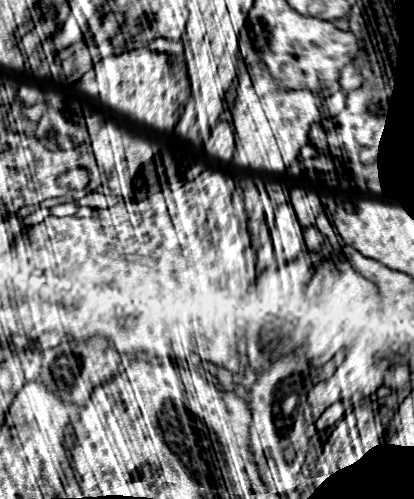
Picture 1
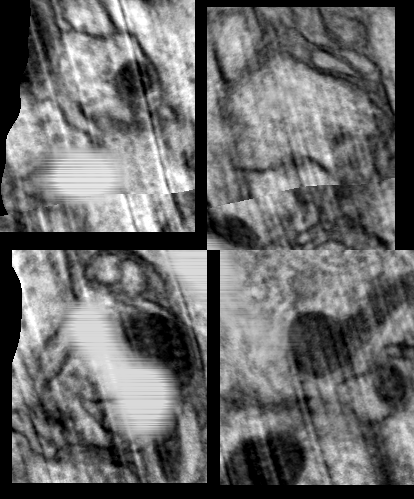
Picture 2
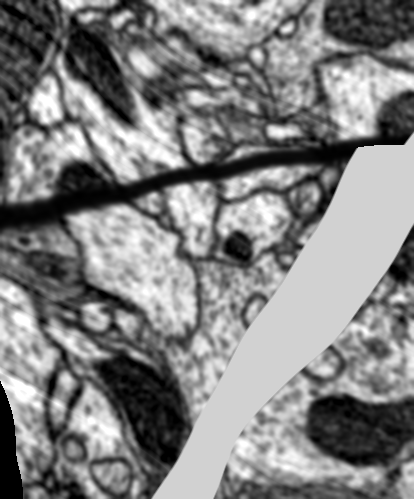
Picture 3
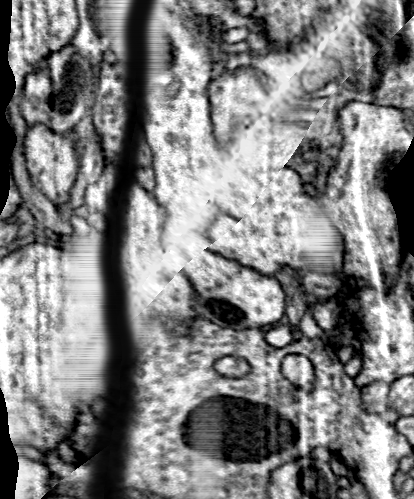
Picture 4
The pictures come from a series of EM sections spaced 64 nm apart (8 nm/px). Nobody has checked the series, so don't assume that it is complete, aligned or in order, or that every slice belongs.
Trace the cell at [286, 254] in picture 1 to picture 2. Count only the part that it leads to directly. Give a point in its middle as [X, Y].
[132, 278]

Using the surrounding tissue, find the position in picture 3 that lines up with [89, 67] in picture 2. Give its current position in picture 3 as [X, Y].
[30, 170]

